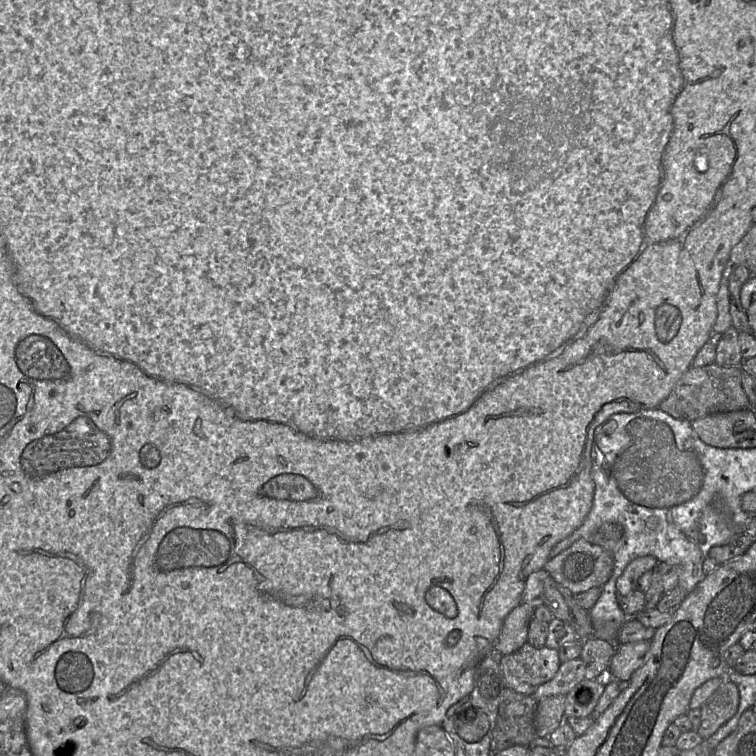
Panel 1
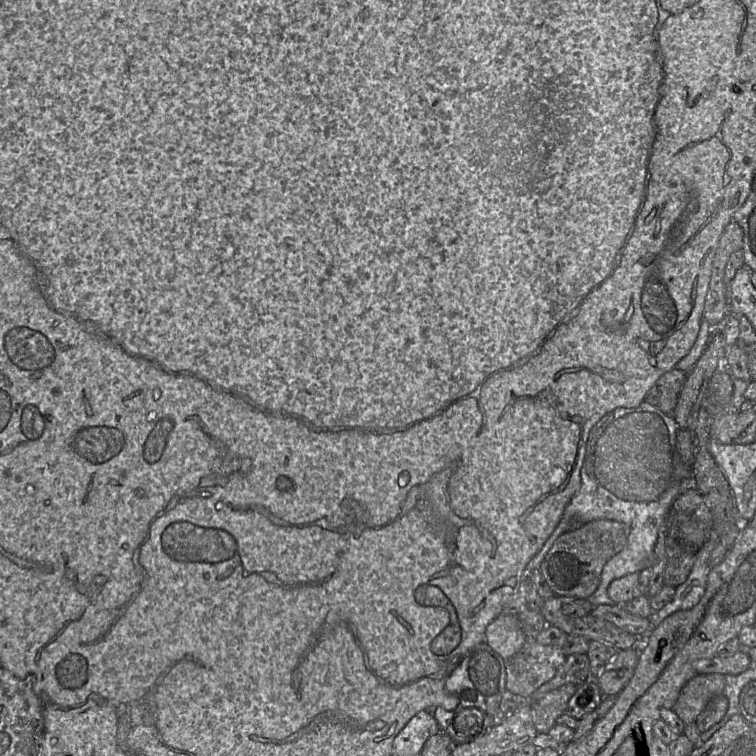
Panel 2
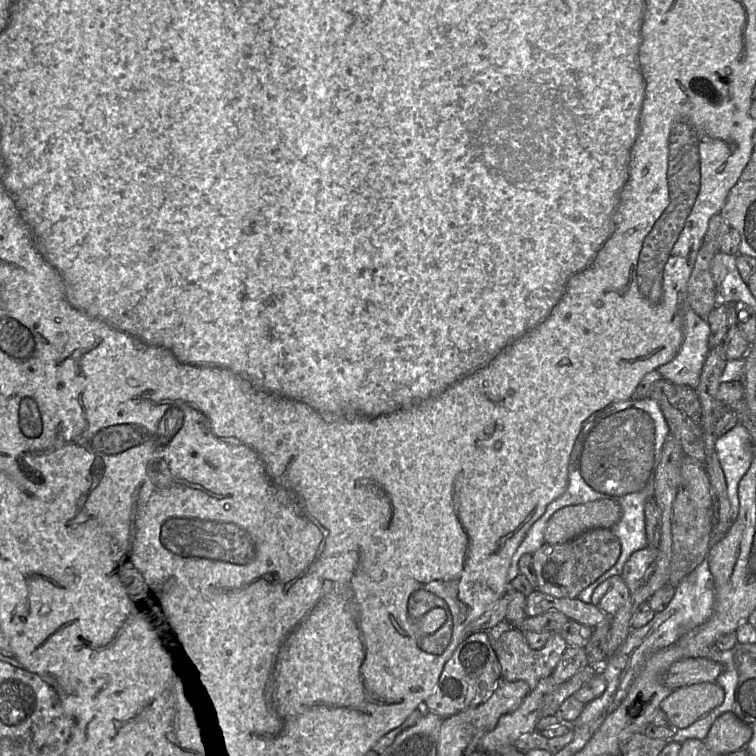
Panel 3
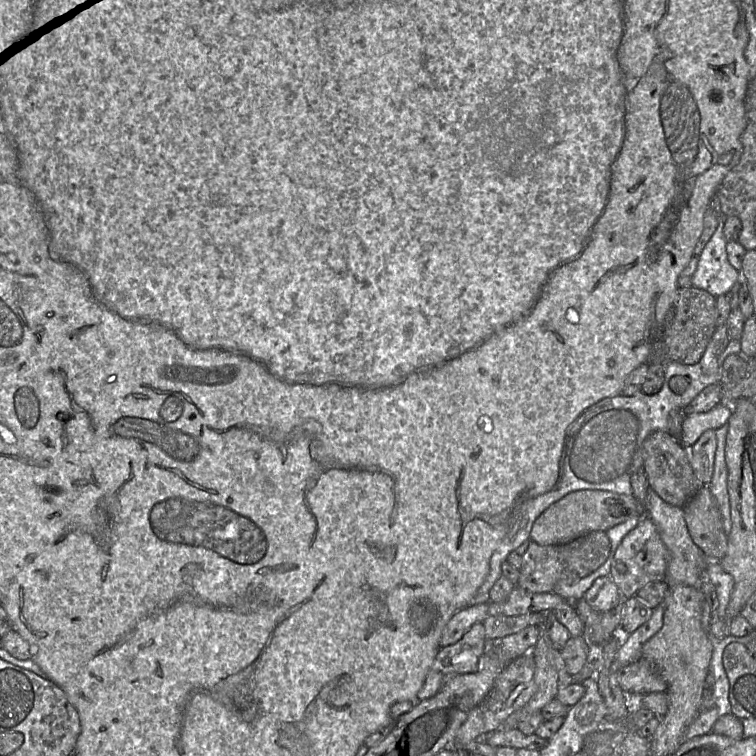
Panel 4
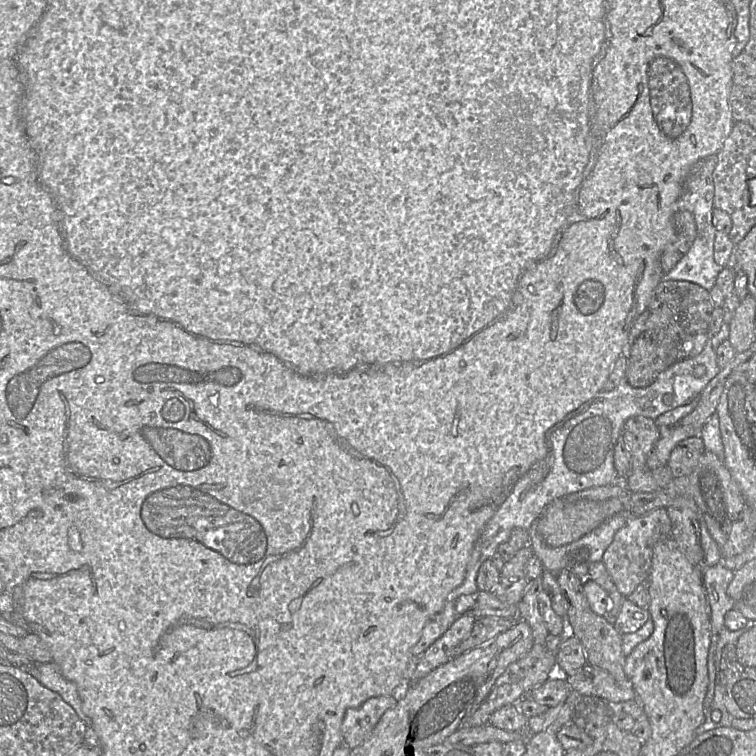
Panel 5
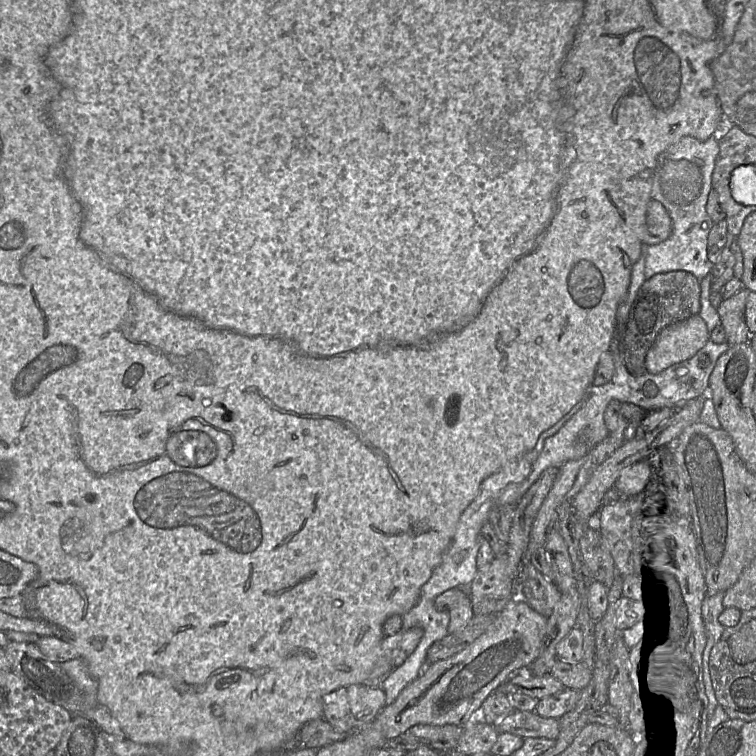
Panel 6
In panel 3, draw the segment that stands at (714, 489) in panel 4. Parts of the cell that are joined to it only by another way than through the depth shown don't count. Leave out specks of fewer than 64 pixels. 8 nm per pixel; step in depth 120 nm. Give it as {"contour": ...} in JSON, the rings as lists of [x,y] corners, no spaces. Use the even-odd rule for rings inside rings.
{"contour":[[[741,424],[733,426],[716,440],[716,450],[727,482],[733,519],[739,513],[739,483],[750,468],[754,446],[749,431]]]}

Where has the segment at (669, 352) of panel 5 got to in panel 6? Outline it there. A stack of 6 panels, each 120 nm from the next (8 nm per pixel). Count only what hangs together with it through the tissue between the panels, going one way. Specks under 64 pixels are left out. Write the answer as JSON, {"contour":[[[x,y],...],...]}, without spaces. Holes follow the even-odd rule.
{"contour":[[[686,271],[659,273],[648,278],[639,288],[623,327],[623,360],[627,371],[634,376],[647,373],[645,358],[659,333],[666,327],[699,315],[700,280]]]}

